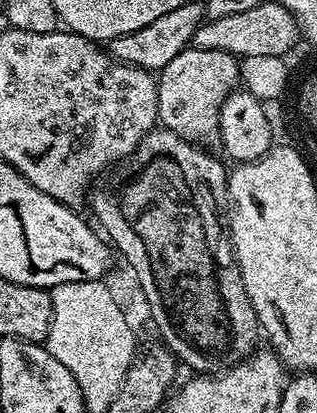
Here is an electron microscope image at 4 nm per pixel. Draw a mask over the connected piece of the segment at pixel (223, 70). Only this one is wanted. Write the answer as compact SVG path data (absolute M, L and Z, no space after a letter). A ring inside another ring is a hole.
M195 48L183 50L158 74L158 112L163 129L173 130L197 144L204 144L207 138L215 139L220 133L222 104L241 82L241 63L235 54Z

